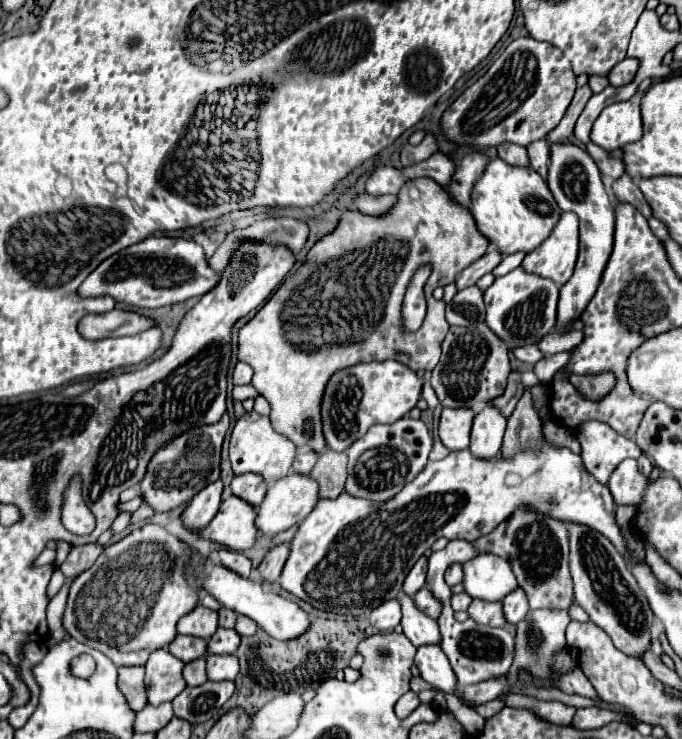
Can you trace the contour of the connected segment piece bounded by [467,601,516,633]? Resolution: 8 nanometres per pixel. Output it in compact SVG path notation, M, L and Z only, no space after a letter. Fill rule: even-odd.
M473 601L467 609L469 617L475 619L481 625L489 625L489 627L505 627L511 633L515 633L515 625L507 623L507 619L503 617L503 605L501 601Z

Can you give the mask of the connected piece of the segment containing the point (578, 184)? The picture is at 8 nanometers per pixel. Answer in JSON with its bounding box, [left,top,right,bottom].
[547,143,615,331]

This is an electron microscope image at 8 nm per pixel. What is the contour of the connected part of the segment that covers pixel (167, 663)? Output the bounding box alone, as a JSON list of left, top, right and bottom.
[145,647,187,705]

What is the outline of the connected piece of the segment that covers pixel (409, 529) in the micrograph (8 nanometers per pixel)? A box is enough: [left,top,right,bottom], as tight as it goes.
[281,443,627,615]

